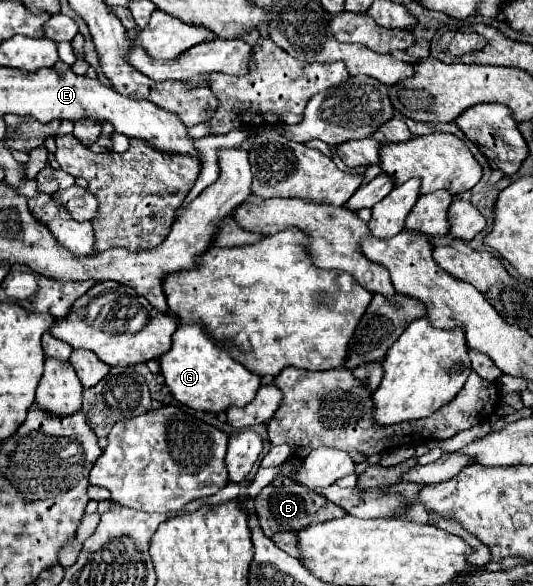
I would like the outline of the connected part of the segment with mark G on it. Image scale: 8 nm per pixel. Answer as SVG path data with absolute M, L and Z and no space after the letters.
M181 323L173 335L171 349L159 359L161 375L171 395L197 411L227 411L229 407L247 405L257 389L261 387L261 379L245 369L241 363L233 361L229 353L215 345L215 341L203 331L201 325L185 325Z

